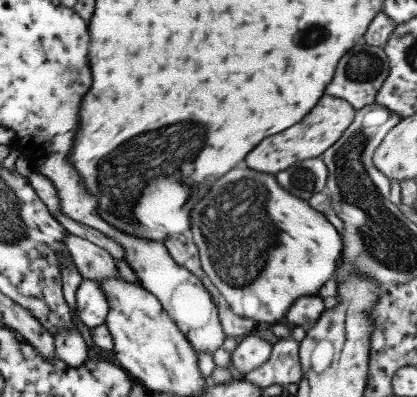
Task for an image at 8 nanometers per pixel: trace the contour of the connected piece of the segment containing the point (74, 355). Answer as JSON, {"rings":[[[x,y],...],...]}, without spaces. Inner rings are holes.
{"rings":[[[75,327],[53,333],[55,357],[69,367],[79,367],[87,359],[87,346]]]}

